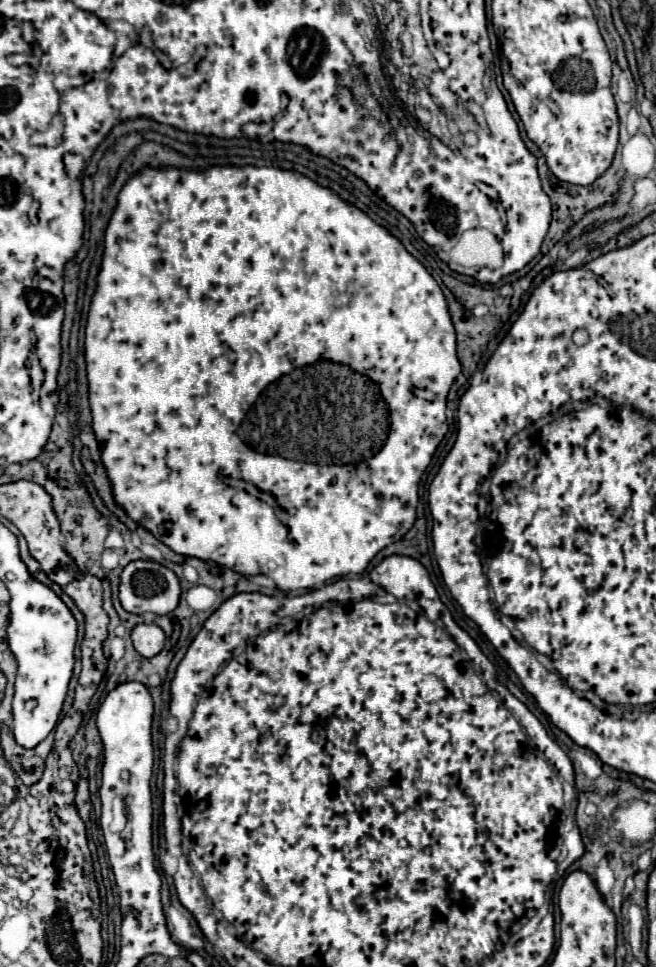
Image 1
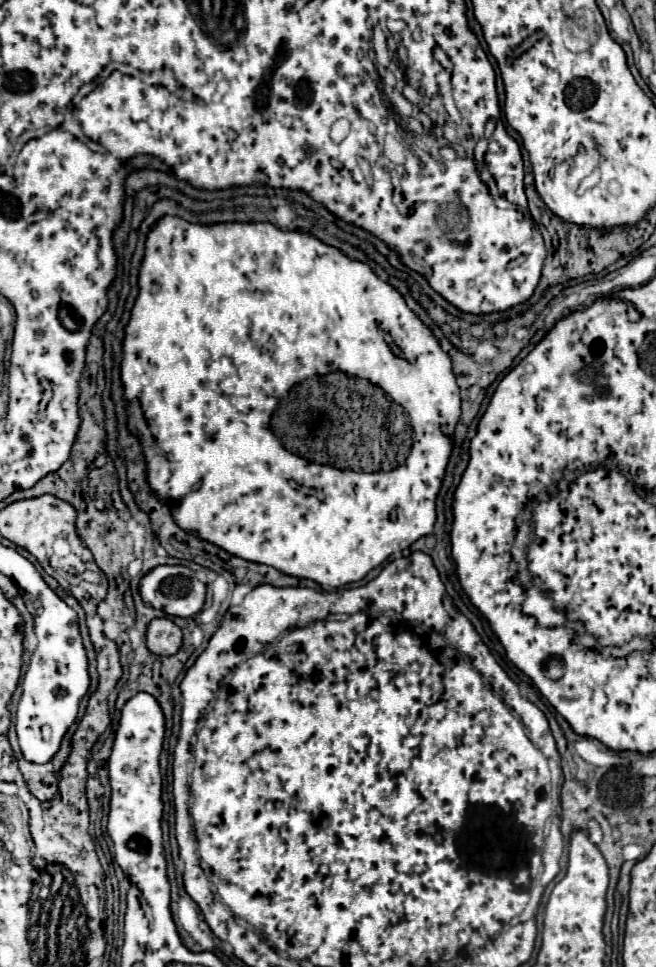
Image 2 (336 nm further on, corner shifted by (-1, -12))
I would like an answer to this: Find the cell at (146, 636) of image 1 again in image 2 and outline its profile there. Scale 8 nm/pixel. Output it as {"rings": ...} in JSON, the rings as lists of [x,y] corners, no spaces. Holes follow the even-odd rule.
{"rings":[[[158,618],[148,624],[146,646],[156,656],[172,656],[182,644],[182,630],[168,618]]]}

